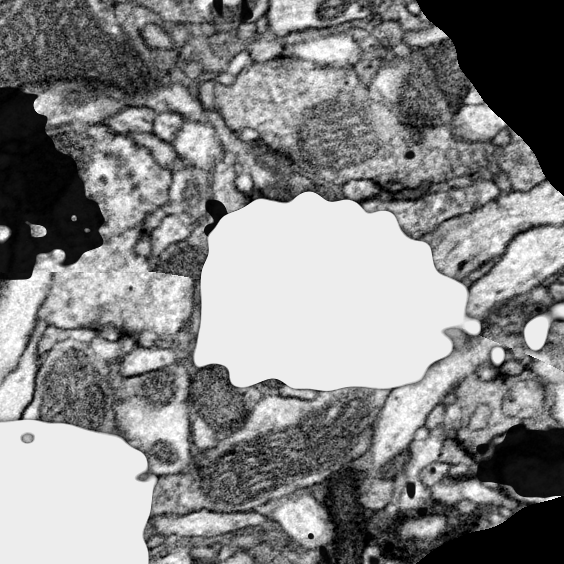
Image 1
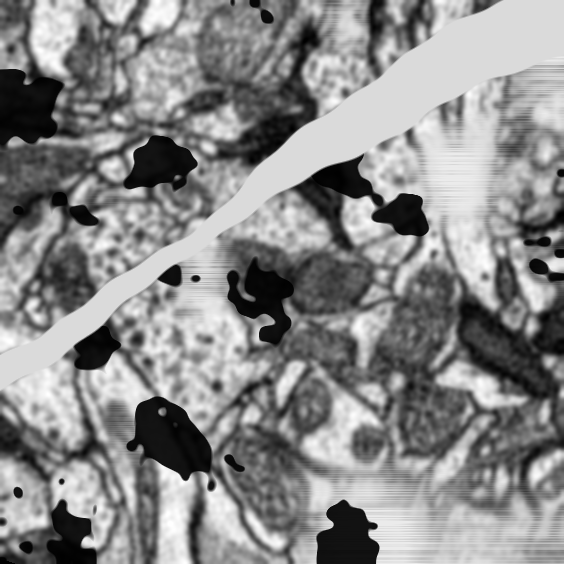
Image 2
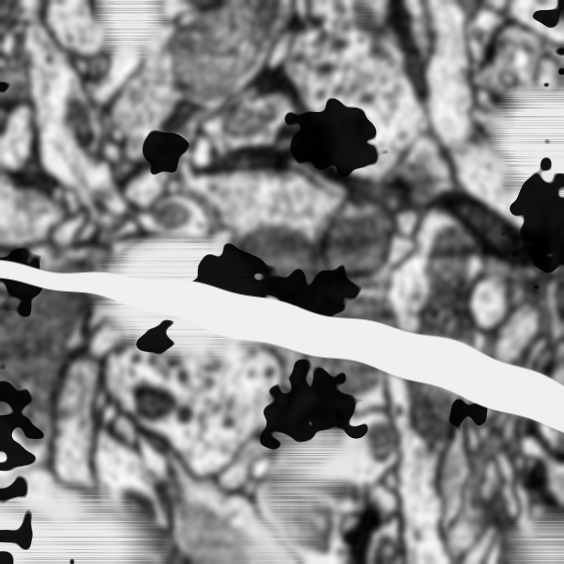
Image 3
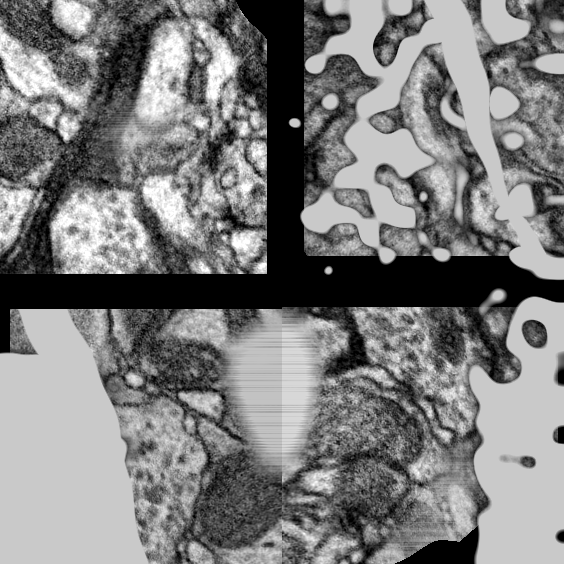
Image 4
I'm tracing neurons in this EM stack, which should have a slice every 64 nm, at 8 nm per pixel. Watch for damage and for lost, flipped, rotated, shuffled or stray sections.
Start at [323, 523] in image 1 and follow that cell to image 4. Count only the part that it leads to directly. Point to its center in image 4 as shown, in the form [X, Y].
[75, 17]

